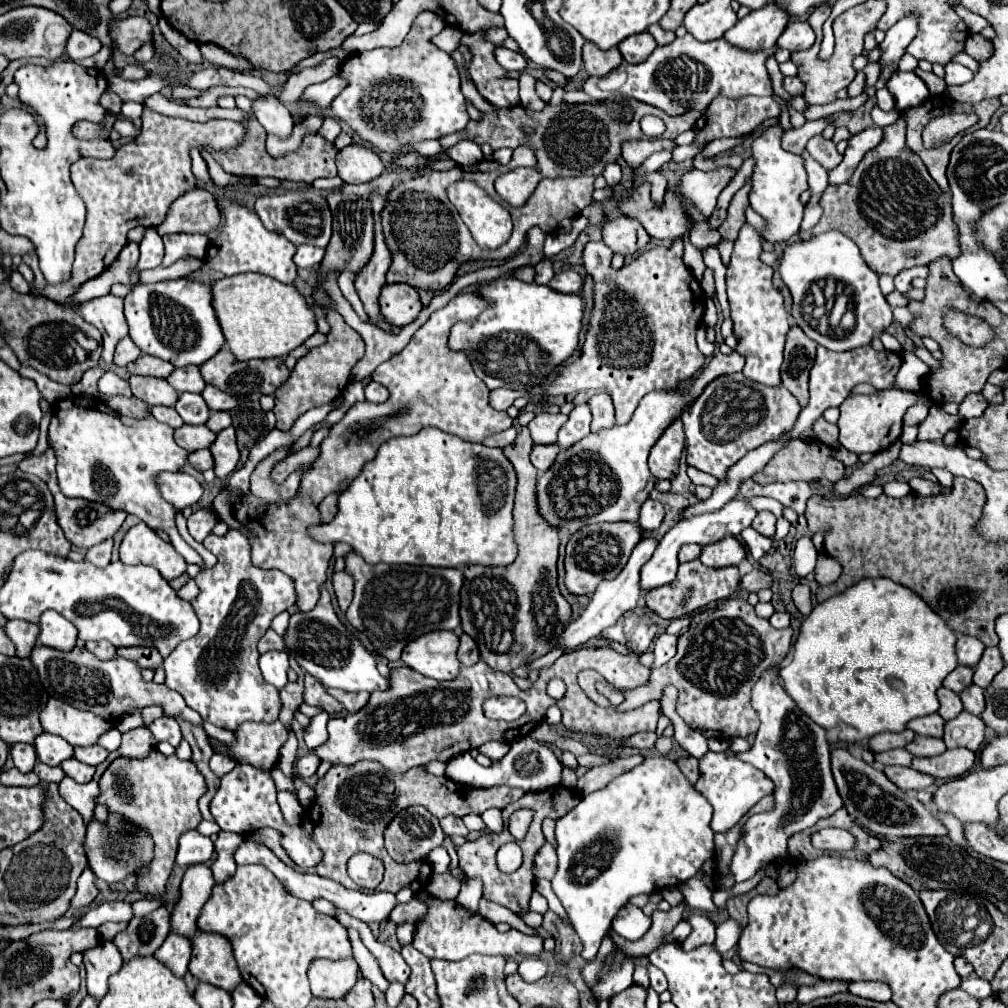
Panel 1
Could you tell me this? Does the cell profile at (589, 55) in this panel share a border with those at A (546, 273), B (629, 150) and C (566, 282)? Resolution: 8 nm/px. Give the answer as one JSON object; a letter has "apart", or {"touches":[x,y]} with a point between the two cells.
{"A":"apart","B":"apart","C":"apart"}

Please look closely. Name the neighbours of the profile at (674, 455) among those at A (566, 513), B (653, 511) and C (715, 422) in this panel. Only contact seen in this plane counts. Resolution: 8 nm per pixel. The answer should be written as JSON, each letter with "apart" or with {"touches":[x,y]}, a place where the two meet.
{"A":{"touches":[653,445]},"B":"apart","C":{"touches":[683,429]}}

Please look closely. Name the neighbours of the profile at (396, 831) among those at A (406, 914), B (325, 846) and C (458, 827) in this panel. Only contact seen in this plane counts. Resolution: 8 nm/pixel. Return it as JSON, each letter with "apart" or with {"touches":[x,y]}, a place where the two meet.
{"A":"apart","B":{"touches":[391,820]},"C":{"touches":[441,827]}}

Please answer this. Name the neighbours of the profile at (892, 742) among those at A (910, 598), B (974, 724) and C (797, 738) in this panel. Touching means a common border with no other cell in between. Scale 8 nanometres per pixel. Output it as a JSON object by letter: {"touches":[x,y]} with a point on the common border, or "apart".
{"A":{"touches":[888,732]},"B":"apart","C":"apart"}

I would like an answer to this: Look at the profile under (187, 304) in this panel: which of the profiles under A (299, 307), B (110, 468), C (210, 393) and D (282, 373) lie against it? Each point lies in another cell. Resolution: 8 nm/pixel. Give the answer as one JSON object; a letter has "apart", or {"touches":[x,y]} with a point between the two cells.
{"A":{"touches":[215,314]},"B":"apart","C":"apart","D":{"touches":[211,356]}}

